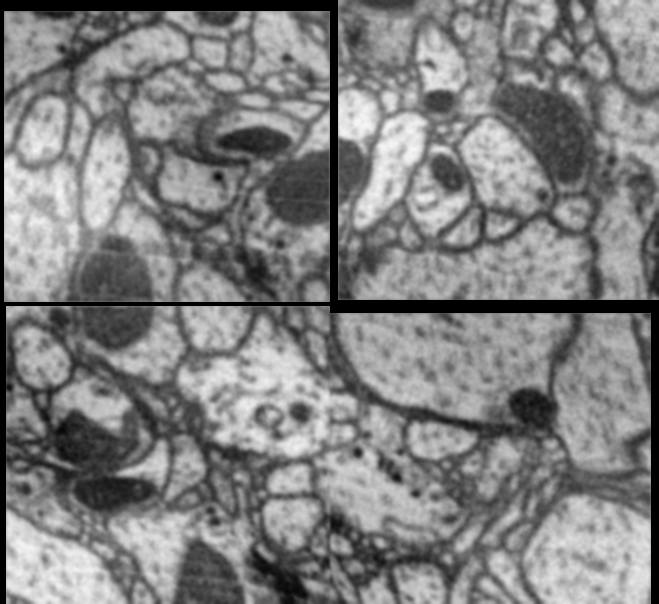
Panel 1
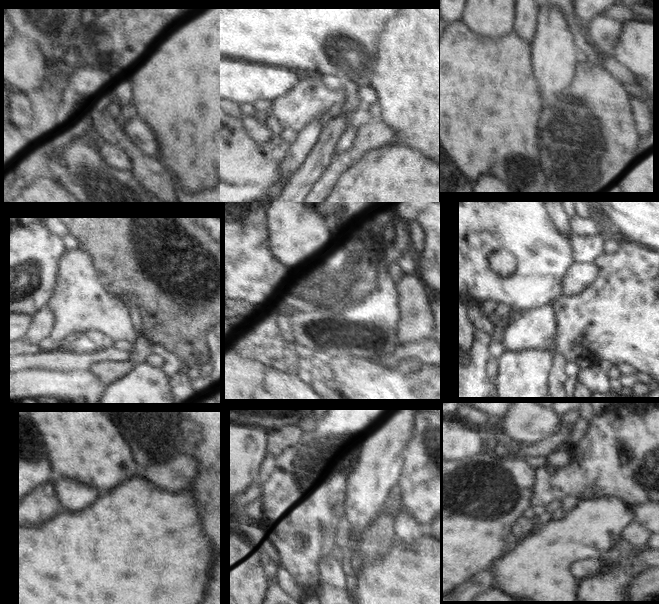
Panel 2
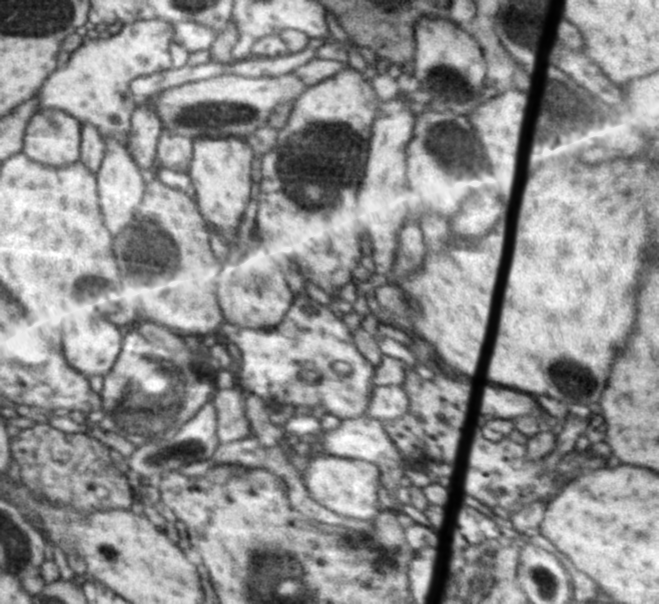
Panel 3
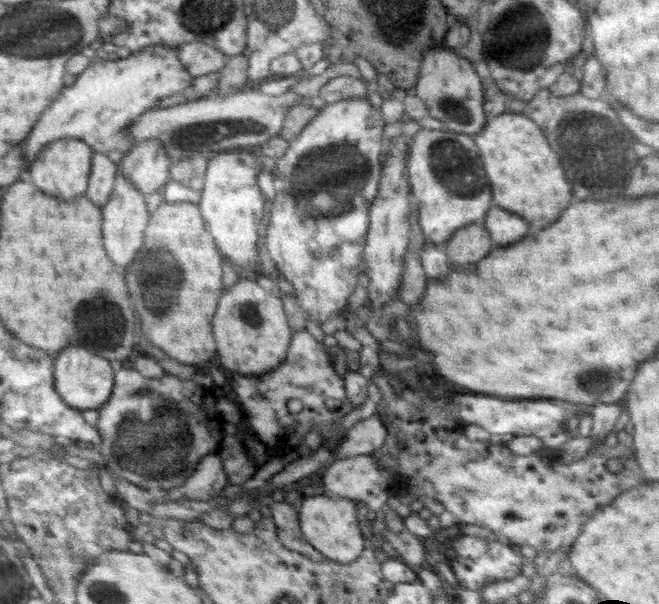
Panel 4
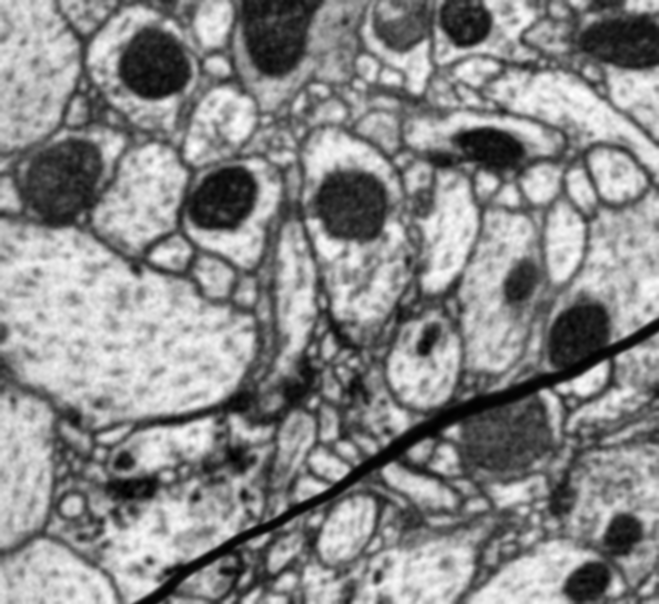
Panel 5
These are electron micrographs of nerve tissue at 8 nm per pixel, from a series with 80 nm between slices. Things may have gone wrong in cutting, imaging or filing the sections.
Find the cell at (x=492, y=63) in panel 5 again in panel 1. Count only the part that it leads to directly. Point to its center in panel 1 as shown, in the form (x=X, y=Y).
(x=211, y=53)

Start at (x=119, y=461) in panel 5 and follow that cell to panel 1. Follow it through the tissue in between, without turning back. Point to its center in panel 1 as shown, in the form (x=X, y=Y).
(x=430, y=440)

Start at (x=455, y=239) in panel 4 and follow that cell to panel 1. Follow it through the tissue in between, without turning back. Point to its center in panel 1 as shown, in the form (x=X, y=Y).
(x=465, y=234)

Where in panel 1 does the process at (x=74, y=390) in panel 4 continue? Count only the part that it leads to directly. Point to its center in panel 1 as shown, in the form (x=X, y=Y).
(x=42, y=362)

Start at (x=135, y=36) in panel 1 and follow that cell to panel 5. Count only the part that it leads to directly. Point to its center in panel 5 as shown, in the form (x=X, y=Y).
(x=565, y=101)

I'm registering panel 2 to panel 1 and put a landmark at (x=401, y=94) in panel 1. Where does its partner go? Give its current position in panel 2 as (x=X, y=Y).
(x=195, y=372)

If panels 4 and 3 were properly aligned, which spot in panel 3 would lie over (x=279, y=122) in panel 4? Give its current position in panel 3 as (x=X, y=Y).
(x=263, y=107)

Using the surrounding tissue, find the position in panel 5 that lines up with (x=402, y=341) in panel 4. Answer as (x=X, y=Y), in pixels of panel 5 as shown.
(x=282, y=358)

